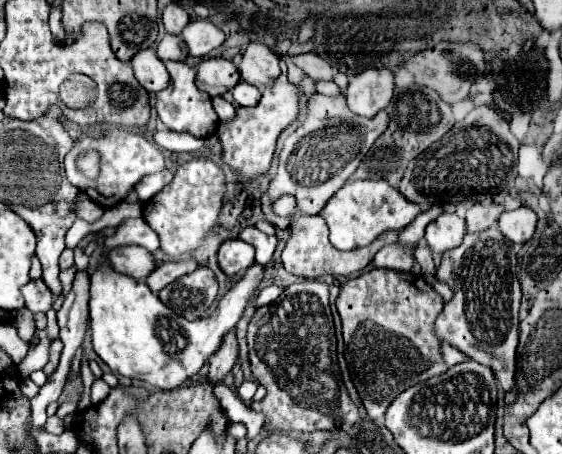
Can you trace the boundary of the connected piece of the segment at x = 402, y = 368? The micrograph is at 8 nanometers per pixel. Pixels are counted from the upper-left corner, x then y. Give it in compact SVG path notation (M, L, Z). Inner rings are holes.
M371 268L359 278L349 280L339 296L337 296L337 310L343 324L343 338L345 338L345 360L351 370L353 384L367 408L371 420L379 420L387 406L395 400L397 394L407 390L413 384L425 382L437 374L443 374L447 366L441 360L439 340L431 334L431 326L441 312L439 300L443 300L427 282L423 284L423 276L385 268Z

